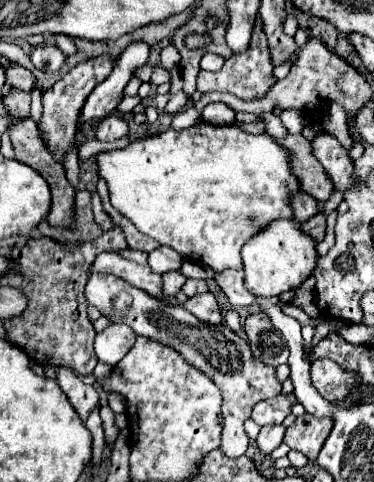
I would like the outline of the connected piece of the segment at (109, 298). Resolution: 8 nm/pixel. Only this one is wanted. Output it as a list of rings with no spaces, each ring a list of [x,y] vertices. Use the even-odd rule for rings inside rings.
[[[92,274],[84,294],[88,304],[96,306],[102,312],[102,316],[110,318],[112,322],[130,326],[136,336],[146,336],[174,348],[180,356],[184,356],[184,360],[190,366],[198,368],[220,388],[224,420],[220,450],[232,458],[242,456],[249,444],[249,438],[244,432],[244,420],[250,418],[252,406],[264,398],[278,396],[282,390],[282,384],[276,380],[276,370],[256,360],[248,348],[248,342],[236,332],[232,332],[228,326],[204,324],[190,312],[182,310],[182,306],[166,304],[164,300],[158,300],[156,296],[150,296],[148,292],[134,288],[118,276]]]

